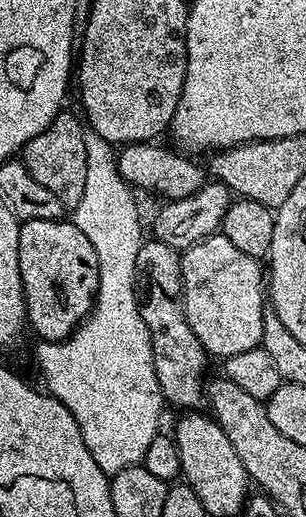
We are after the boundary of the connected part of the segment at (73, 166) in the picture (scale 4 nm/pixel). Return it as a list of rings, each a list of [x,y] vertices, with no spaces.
[[[68,112],[57,114],[49,127],[32,138],[19,155],[30,176],[39,180],[39,184],[52,192],[65,208],[79,204],[87,181],[87,148],[83,145],[86,127],[78,115],[77,118]]]

